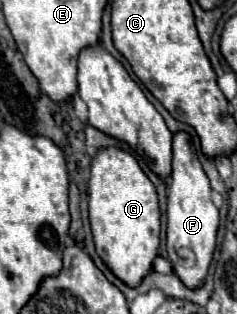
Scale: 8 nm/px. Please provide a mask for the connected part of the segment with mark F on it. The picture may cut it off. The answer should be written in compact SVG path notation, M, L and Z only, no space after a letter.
M186 133L174 135L174 161L172 175L168 187L168 227L166 227L166 247L168 257L172 261L174 273L188 285L188 289L196 289L196 285L204 285L204 277L208 275L212 255L216 249L216 233L218 233L218 209L210 199L210 183L202 165L196 157L196 151L190 147L190 139Z

